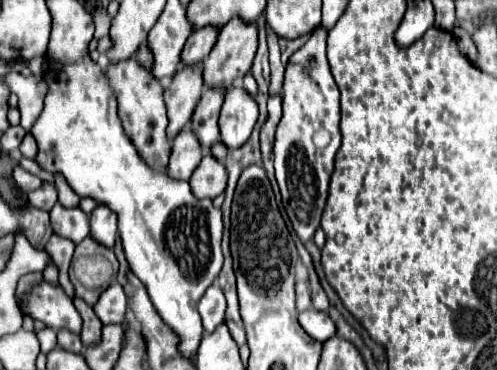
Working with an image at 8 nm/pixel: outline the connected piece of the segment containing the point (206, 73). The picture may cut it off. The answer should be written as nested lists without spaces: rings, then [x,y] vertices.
[[[236,17],[232,21],[228,21],[228,25],[224,25],[220,29],[220,37],[216,39],[216,45],[212,47],[212,53],[208,53],[208,57],[202,61],[204,85],[210,89],[224,89],[224,91],[232,89],[234,83],[250,71],[256,47],[258,47],[256,25],[244,25],[244,21],[240,21]]]

